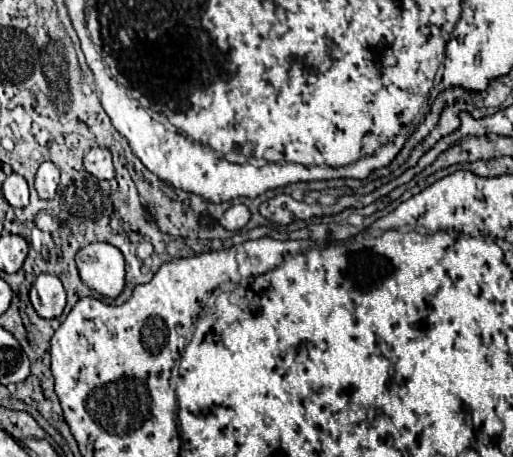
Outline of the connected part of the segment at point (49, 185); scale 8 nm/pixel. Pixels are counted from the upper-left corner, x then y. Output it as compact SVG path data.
M50 161L42 163L38 173L36 173L36 191L40 195L40 199L52 199L56 195L56 187L58 187L58 167Z

